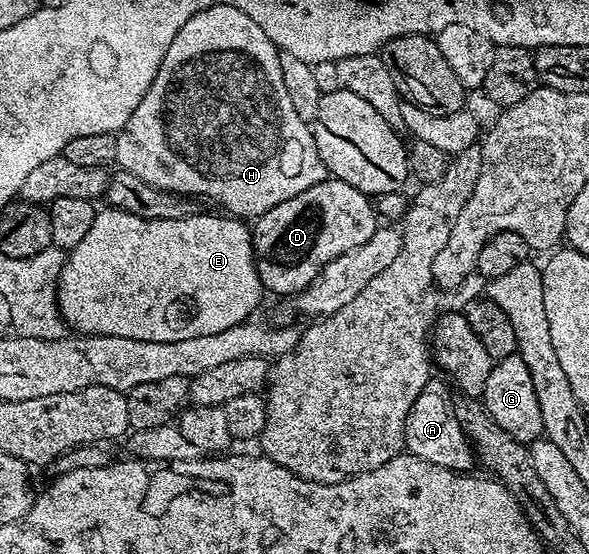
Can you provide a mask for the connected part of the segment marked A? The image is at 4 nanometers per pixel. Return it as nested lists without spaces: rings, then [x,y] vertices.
[[[431,378],[424,386],[424,390],[420,390],[420,398],[412,402],[412,410],[406,419],[405,451],[416,458],[424,458],[424,462],[444,466],[453,472],[470,474],[476,468],[476,453],[470,447],[464,430],[460,430],[460,422],[456,422],[454,401],[451,393],[446,393],[447,381],[442,380]]]

